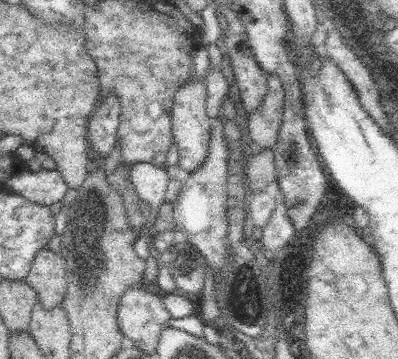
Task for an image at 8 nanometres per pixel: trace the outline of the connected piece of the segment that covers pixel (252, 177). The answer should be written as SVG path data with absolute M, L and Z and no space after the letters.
M263 150L263 152L255 152L257 156L249 158L247 162L247 182L249 182L249 192L265 192L267 186L275 184L275 156L273 150Z

